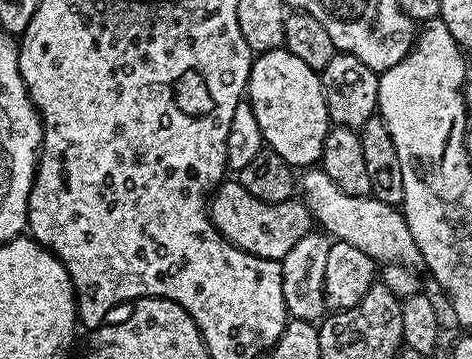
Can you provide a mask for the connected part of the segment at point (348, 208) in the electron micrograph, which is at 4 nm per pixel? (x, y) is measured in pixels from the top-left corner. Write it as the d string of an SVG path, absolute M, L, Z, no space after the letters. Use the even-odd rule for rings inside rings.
M318 166L305 169L302 178L302 199L317 225L333 239L350 243L350 246L365 251L378 264L396 263L421 269L424 257L410 233L403 213L395 206L378 202L369 196L346 194L334 185L330 176ZM321 225L321 226L320 226Z

